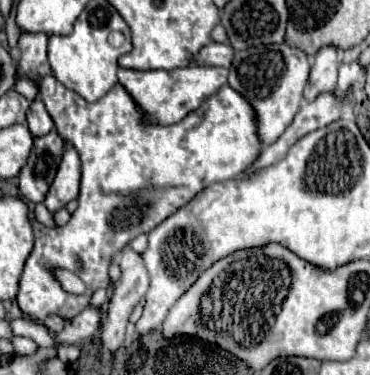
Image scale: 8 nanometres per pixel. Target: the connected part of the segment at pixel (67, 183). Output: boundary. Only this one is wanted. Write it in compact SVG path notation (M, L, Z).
M64 141L64 147L68 147L62 155L58 173L54 177L54 183L50 185L50 191L46 195L44 205L48 207L50 213L62 209L70 199L78 197L78 187L80 187L80 157L78 151Z

